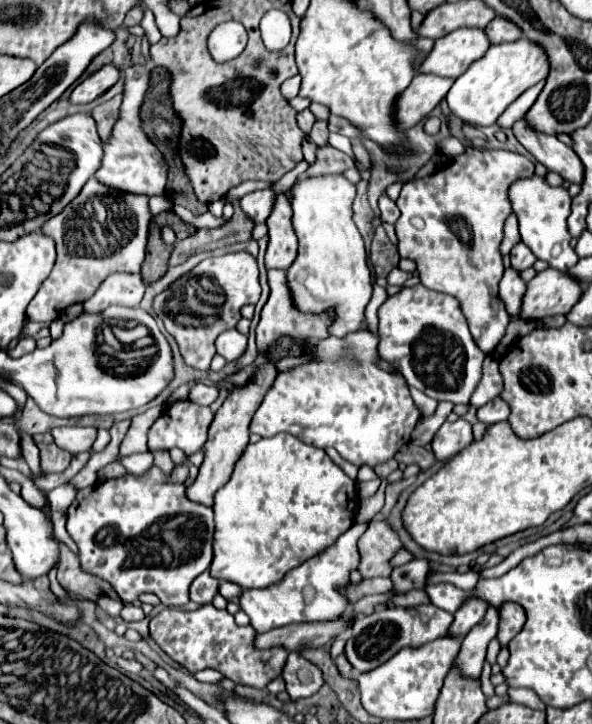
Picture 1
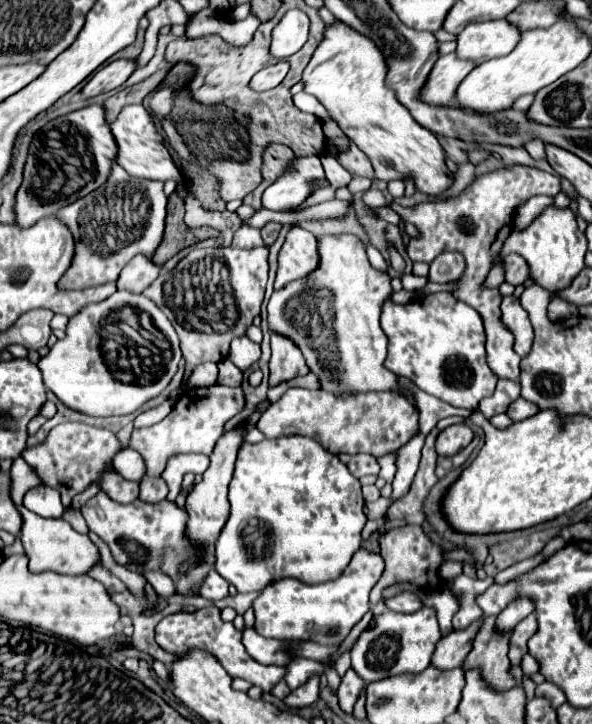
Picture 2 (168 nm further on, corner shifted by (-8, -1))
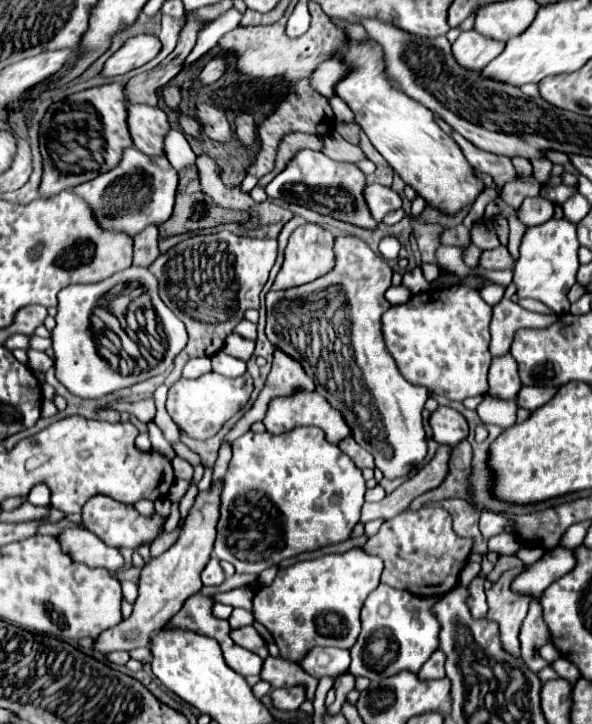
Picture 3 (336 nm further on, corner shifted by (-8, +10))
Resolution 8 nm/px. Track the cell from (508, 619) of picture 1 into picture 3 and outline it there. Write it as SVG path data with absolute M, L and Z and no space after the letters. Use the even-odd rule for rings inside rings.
M538 601L530 603L530 611L522 623L520 629L520 643L522 643L522 661L528 665L528 669L532 669L534 673L538 673L540 669L544 669L548 665L548 661L544 661L538 655L538 649L542 645L546 645L550 641L550 633L548 627L542 619L542 609Z

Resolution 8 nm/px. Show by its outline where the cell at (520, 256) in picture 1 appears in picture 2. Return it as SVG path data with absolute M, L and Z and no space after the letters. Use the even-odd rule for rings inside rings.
M506 256L506 280L514 286L528 280L528 262L522 256Z

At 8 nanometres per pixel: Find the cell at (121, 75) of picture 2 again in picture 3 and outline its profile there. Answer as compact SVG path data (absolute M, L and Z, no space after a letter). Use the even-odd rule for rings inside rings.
M136 35L132 39L128 39L108 61L106 67L102 71L104 77L114 77L114 75L122 75L128 73L136 67L146 65L148 61L152 61L162 49L162 43L156 35Z

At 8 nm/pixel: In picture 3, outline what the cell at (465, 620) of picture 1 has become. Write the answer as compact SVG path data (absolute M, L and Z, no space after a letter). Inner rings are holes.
M434 651L432 657L424 663L424 667L420 669L418 677L424 681L434 681L434 679L442 679L444 677L444 653L442 651Z

